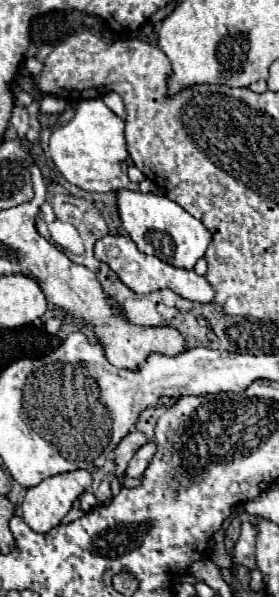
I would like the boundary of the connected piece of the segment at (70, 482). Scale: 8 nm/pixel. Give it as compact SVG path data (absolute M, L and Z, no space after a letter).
M70 471L70 473L60 473L54 477L44 479L40 485L30 487L24 495L22 501L22 519L36 531L36 533L48 533L52 527L56 527L66 513L72 509L72 503L92 485L92 475L88 471Z

